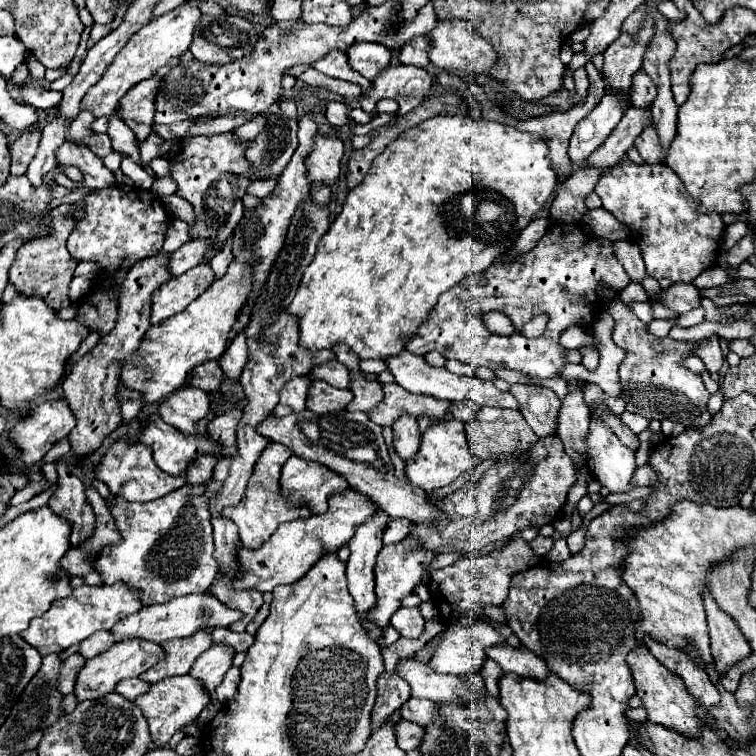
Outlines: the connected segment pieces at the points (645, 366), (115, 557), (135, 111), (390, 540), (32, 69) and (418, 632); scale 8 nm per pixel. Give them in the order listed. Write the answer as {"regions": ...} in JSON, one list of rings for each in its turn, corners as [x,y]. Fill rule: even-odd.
{"regions":[[[[601,287],[599,295],[607,303],[607,311],[615,319],[613,341],[627,349],[629,355],[619,367],[621,385],[623,385],[623,399],[627,403],[627,411],[643,415],[647,419],[671,419],[673,423],[681,423],[687,429],[701,429],[713,421],[713,413],[707,409],[709,391],[705,389],[701,377],[691,373],[681,365],[685,353],[691,353],[693,343],[689,341],[673,341],[671,337],[655,337],[647,331],[647,325],[635,317],[635,313],[619,301],[619,293],[613,289]]],[[[211,479],[205,483],[203,495],[191,495],[189,485],[183,485],[181,489],[147,503],[129,503],[121,497],[115,497],[109,509],[123,541],[105,547],[95,561],[95,569],[109,585],[125,581],[127,585],[141,589],[141,601],[145,605],[165,603],[181,595],[207,591],[217,575],[209,499],[219,491],[221,485]]],[[[149,77],[141,83],[137,83],[119,103],[121,119],[133,129],[135,137],[139,141],[145,141],[145,137],[151,131],[153,125],[153,101],[157,99],[157,89],[161,89],[161,81],[165,77]]],[[[398,518],[390,521],[383,533],[383,545],[399,543],[409,533],[411,521],[406,518]]],[[[29,55],[28,58],[28,69],[29,74],[34,79],[43,79],[45,76],[46,68],[34,57],[34,55]],[[33,56],[33,57],[30,57]]],[[[399,607],[391,621],[389,621],[401,637],[409,637],[409,639],[419,639],[425,631],[425,619],[421,617],[419,609],[413,607],[413,609],[407,609],[407,607]]]]}

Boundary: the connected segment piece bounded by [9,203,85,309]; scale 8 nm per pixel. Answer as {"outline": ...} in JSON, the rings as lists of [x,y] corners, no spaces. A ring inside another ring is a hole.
{"outline":[[[59,205],[53,209],[53,233],[49,237],[43,239],[35,239],[35,241],[27,241],[21,245],[21,249],[17,251],[17,259],[9,271],[9,281],[15,285],[15,289],[21,295],[27,297],[39,297],[43,299],[51,309],[61,309],[61,307],[69,307],[69,283],[73,279],[73,269],[77,265],[77,261],[69,255],[65,243],[69,233],[75,229],[77,221],[81,221],[81,217],[85,217],[85,211],[75,207],[75,205]]]}

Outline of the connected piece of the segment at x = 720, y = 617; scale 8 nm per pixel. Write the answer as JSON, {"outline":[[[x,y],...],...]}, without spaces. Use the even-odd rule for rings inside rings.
{"outline":[[[703,593],[707,623],[709,623],[709,637],[711,637],[711,651],[715,657],[715,669],[719,675],[725,675],[733,665],[743,661],[751,655],[751,647],[743,633],[737,629],[735,621],[723,613],[717,603],[713,601],[711,593]]]}

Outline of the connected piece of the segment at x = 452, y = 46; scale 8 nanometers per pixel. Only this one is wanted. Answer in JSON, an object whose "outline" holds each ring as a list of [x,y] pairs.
{"outline":[[[463,19],[441,21],[429,33],[429,39],[431,39],[431,51],[429,51],[431,63],[437,65],[439,69],[447,71],[447,73],[467,75],[469,69],[473,69],[473,73],[477,75],[477,73],[489,71],[497,61],[497,51],[481,35],[477,35],[477,31],[471,27],[471,23],[467,23]]]}

